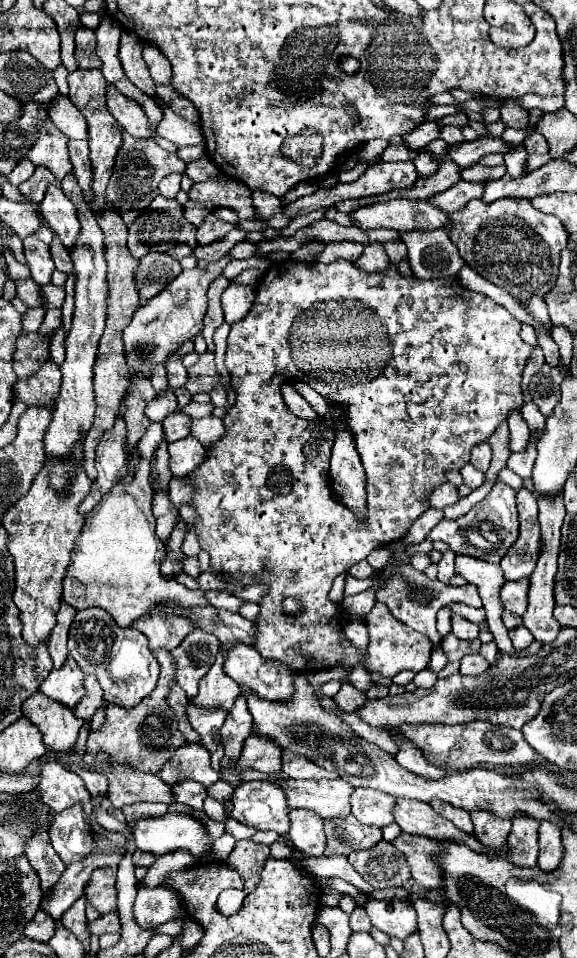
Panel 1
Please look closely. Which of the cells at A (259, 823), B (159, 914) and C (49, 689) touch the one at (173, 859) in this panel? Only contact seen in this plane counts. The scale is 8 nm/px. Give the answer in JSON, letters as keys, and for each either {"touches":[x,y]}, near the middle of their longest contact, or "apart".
{"A":"apart","B":{"touches":[150,887]},"C":"apart"}

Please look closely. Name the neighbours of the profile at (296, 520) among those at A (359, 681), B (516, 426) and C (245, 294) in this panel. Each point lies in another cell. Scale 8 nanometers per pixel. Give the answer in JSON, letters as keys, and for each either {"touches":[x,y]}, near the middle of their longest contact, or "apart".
{"A":{"touches":[358,665]},"B":{"touches":[510,411]},"C":{"touches":[249,308]}}

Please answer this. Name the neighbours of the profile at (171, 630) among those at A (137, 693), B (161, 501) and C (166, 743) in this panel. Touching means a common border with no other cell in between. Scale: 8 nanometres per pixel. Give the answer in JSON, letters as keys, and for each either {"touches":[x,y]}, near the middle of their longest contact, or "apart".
{"A":{"touches":[145,637]},"B":"apart","C":{"touches":[162,650]}}

